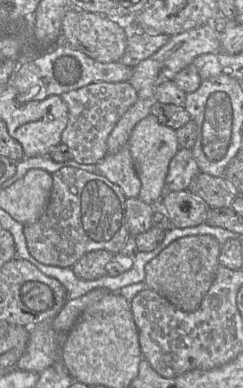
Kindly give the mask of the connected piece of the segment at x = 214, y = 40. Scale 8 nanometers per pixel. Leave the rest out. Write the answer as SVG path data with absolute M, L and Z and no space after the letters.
M212 24L180 33L169 38L168 42L158 51L133 67L128 83L135 89L139 99L153 101L155 89L160 84L173 81L176 74L191 65L196 57L219 51L221 51L220 33Z

